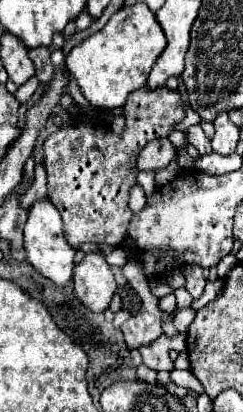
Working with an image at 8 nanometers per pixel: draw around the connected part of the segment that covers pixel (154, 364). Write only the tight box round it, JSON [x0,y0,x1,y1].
[139,334,187,372]

